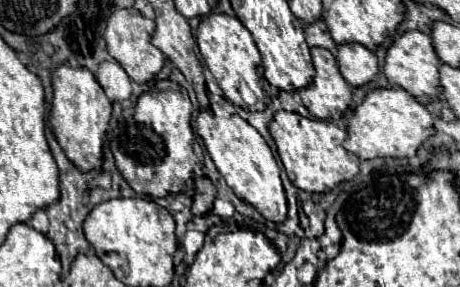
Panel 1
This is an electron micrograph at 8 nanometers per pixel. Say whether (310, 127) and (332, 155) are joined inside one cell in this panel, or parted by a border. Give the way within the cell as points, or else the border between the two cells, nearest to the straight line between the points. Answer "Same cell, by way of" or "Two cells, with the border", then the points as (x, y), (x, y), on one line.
Same cell, by way of (317, 146), (331, 156)

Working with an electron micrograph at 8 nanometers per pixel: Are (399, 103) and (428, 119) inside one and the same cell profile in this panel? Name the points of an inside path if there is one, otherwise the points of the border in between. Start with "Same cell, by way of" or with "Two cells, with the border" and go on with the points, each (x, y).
Same cell, by way of (413, 106)

